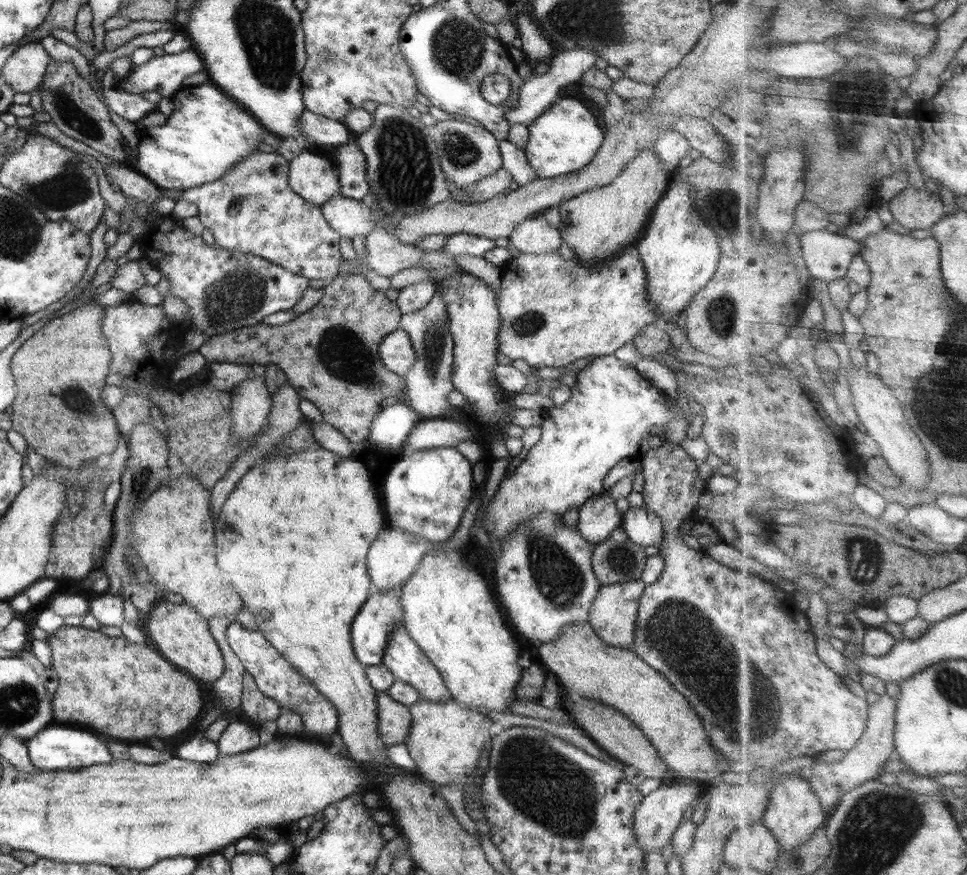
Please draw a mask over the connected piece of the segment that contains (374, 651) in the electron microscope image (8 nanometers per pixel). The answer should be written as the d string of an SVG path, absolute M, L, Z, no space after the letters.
M400 584L387 593L371 593L354 617L350 629L350 640L354 654L362 665L380 666L383 664L384 649L389 634L396 625L403 625L402 607L399 601L402 589L403 584Z

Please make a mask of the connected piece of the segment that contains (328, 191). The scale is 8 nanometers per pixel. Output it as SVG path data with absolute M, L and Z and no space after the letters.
M316 149L302 150L292 161L288 162L288 184L290 184L291 190L304 198L304 200L320 207L333 196L340 195L336 165L330 158L321 154L320 151Z

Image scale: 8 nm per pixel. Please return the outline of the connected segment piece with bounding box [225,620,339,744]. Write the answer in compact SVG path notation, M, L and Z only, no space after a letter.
M234 620L228 625L225 635L232 650L242 662L245 672L255 678L255 683L261 692L273 698L282 710L290 709L300 714L303 718L304 735L330 744L330 736L337 732L339 725L338 713L332 702L285 660L278 649L266 640L261 631L248 630Z

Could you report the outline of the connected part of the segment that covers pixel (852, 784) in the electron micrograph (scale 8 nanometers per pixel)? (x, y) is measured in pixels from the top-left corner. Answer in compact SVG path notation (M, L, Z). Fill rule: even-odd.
M886 692L882 699L871 705L871 720L868 721L867 733L862 741L846 757L836 763L820 762L810 775L812 788L822 799L825 810L832 814L842 802L846 793L864 786L867 782L880 779L884 773L884 764L894 759L897 754L897 712L899 699Z

